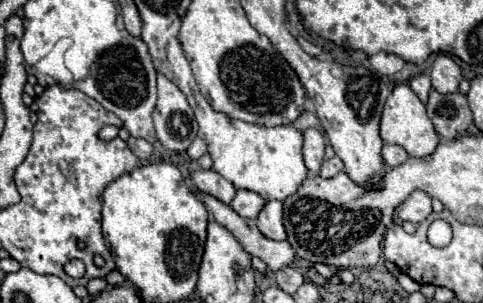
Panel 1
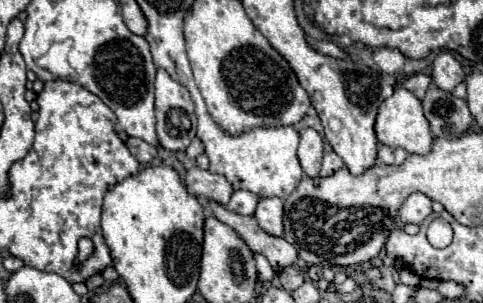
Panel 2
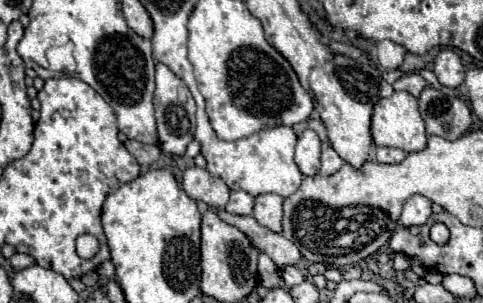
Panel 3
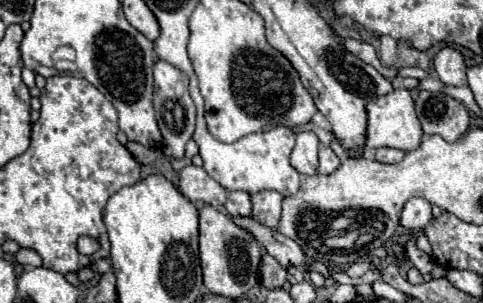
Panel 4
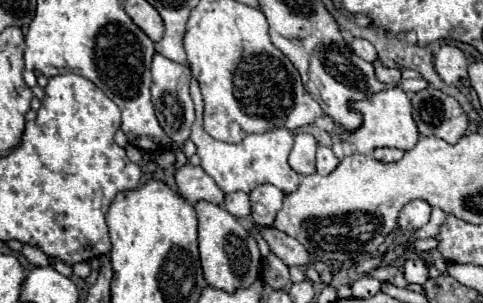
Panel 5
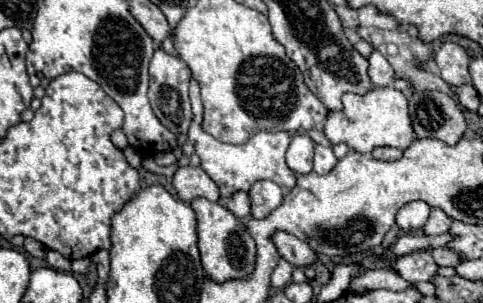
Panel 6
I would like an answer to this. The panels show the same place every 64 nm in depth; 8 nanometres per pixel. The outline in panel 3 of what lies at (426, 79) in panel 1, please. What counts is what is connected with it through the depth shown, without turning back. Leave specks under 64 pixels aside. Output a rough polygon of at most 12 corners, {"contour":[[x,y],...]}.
{"contour":[[404,74],[394,84],[394,90],[420,96],[426,80],[420,74]]}

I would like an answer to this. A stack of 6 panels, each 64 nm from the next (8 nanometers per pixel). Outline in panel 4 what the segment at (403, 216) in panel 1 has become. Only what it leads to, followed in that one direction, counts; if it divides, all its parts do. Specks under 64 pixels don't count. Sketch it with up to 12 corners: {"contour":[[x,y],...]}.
{"contour":[[424,198],[404,204],[400,224],[406,230],[424,228],[432,206]]}

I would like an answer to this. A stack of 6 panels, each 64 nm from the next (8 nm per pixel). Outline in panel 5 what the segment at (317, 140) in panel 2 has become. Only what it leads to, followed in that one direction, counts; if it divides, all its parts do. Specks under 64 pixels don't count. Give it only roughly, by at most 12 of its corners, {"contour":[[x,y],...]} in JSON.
{"contour":[[298,132],[290,166],[298,174],[316,172],[316,138]]}

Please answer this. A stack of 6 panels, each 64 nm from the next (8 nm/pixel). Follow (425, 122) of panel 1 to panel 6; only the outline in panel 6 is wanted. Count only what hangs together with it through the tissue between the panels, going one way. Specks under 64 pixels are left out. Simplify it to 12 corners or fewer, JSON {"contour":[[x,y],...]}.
{"contour":[[394,86],[344,94],[324,134],[360,154],[414,142],[408,98]]}

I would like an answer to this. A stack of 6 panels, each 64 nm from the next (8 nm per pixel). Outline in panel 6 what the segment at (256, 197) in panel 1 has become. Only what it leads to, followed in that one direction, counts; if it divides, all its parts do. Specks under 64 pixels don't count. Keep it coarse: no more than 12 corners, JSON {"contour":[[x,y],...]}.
{"contour":[[236,192],[224,200],[236,218],[250,214],[250,198],[246,192]]}

